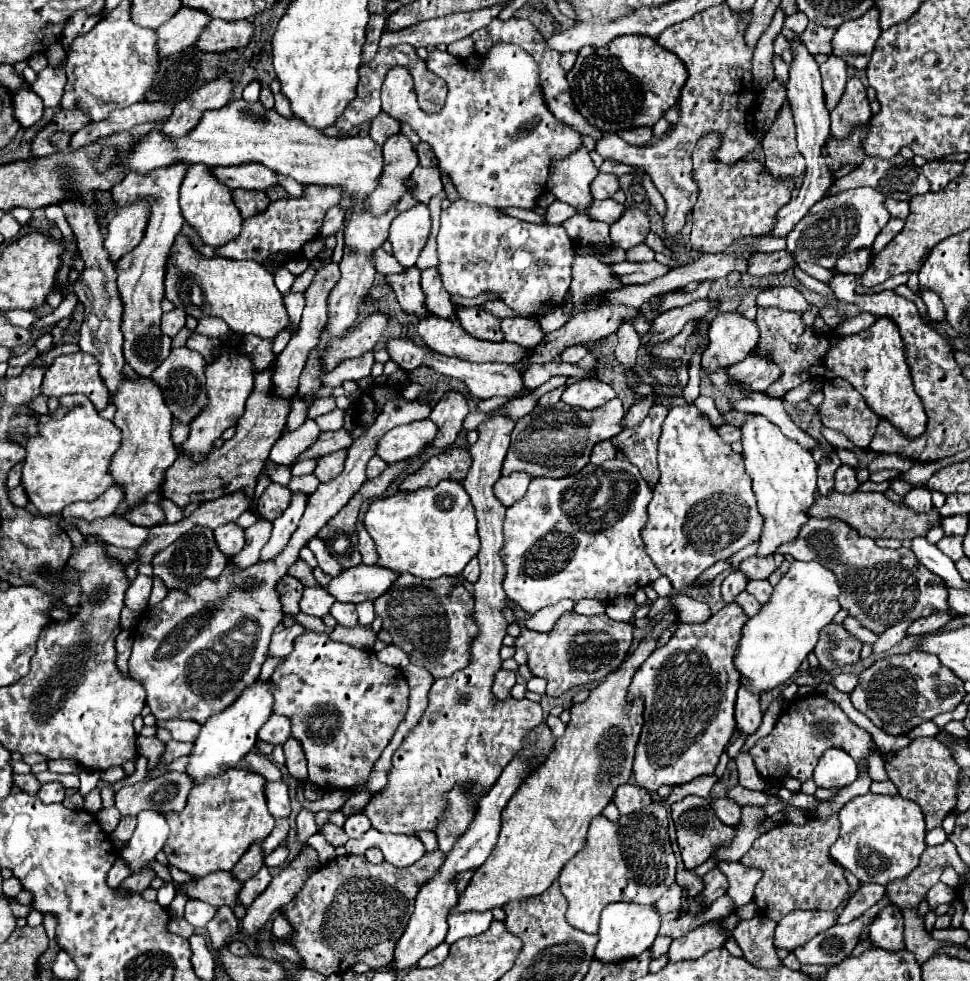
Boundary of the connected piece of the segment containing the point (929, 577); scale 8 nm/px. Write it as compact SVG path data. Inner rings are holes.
M809 518L807 524L801 526L797 538L781 544L775 552L791 554L797 560L821 560L823 566L837 574L841 584L841 608L845 608L849 616L857 618L875 634L881 634L889 626L907 618L915 620L937 610L949 610L943 580L939 580L939 576L933 572L927 572L927 568L919 564L917 556L909 548L879 548L873 538L859 536L841 520Z

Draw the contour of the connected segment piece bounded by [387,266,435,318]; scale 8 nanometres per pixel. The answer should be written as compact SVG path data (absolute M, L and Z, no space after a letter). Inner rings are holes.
M411 266L405 272L387 276L387 282L393 286L393 290L397 294L397 300L407 314L415 314L417 318L435 316L433 312L429 312L425 308L425 292L421 290L419 280L421 280L419 266Z

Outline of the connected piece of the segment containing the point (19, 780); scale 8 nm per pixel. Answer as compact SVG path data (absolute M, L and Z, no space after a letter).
M15 774L15 784L17 784L23 792L27 792L27 794L31 794L31 796L35 796L35 794L39 792L39 786L41 786L31 774L27 774L27 776Z

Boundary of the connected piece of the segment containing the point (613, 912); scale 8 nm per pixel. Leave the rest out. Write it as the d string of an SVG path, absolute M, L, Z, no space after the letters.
M613 902L607 904L605 910L601 912L601 922L599 922L599 942L595 948L595 958L607 962L619 962L631 956L639 956L643 950L651 948L661 924L661 914L659 910L649 904L635 904L635 902Z

